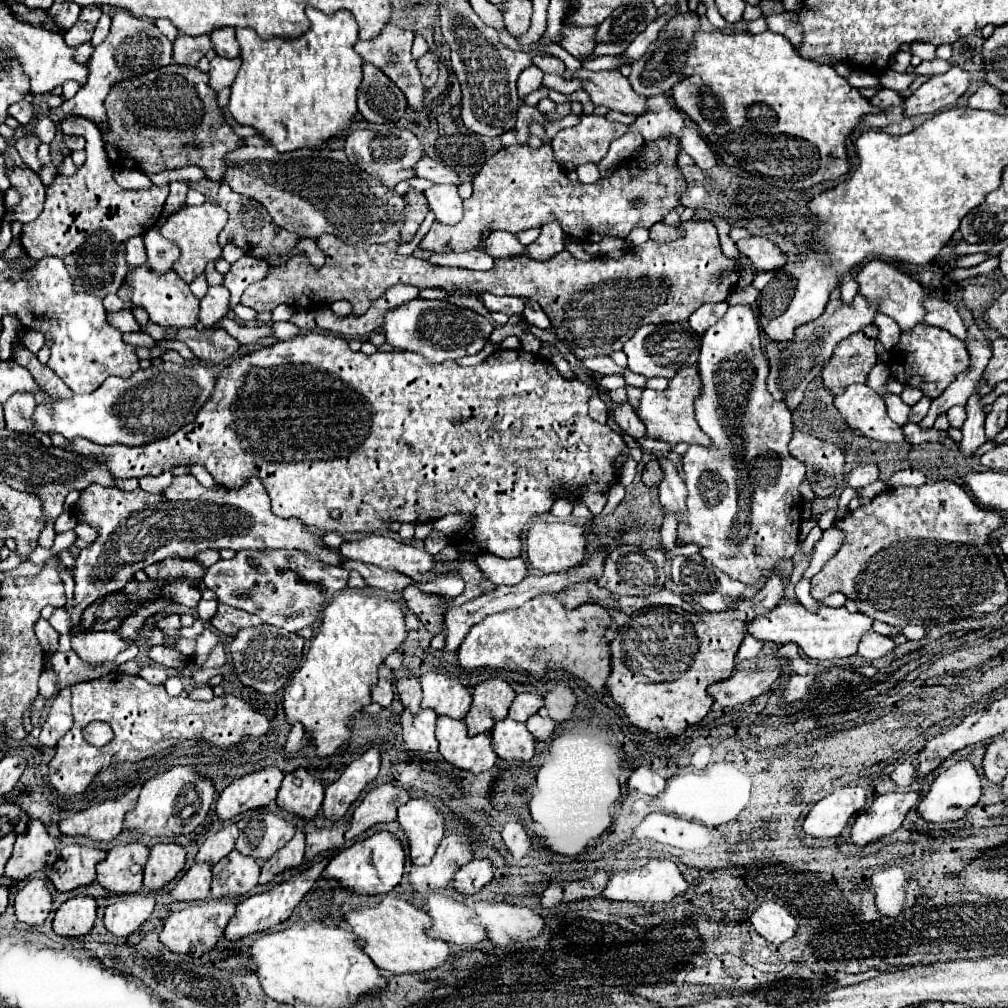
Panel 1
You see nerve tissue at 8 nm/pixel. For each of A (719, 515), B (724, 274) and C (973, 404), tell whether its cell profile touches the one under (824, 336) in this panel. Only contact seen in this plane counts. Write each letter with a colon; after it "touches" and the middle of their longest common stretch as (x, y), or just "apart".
A: touches (767, 388)
B: apart
C: apart

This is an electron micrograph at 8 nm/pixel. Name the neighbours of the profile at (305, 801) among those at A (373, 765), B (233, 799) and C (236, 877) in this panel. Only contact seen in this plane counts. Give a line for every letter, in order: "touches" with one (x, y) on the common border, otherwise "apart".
A: touches (322, 799)
B: touches (279, 787)
C: apart

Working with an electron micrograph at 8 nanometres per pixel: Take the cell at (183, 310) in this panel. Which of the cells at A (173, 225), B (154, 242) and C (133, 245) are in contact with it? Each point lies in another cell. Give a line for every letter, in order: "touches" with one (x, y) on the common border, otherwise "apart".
A: touches (180, 277)
B: touches (155, 272)
C: touches (137, 266)

